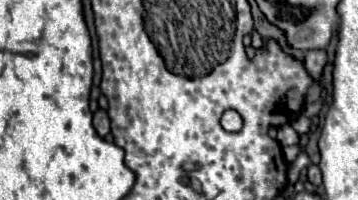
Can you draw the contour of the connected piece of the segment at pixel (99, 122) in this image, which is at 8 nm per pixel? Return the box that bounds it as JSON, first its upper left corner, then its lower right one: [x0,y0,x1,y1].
[93,110,111,138]

